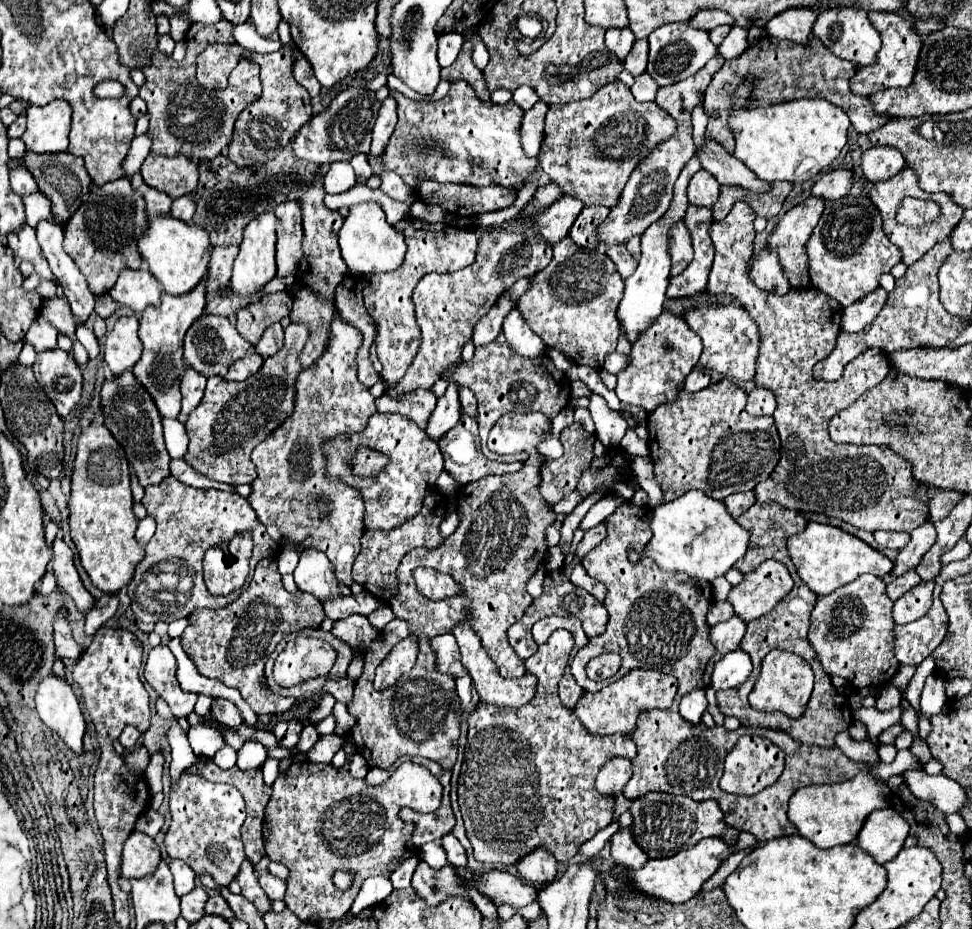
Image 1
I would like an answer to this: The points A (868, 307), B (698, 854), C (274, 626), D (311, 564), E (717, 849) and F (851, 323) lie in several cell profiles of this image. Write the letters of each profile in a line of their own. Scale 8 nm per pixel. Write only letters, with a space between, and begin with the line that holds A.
A F
B E
C
D

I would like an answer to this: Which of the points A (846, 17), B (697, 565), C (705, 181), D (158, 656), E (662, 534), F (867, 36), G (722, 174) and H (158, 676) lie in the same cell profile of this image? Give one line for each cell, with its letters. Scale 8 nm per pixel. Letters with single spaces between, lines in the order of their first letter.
A F
B E
C
D H
G

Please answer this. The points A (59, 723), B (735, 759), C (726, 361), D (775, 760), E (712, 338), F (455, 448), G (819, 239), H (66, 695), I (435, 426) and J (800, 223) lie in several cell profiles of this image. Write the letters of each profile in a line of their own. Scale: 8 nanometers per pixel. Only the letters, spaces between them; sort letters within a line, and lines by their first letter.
A H
B D
C E
F
G
I
J

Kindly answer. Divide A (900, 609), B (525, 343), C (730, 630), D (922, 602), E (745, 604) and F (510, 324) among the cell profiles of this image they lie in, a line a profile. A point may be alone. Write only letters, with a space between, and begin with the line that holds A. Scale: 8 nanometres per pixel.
A D
B F
C
E

